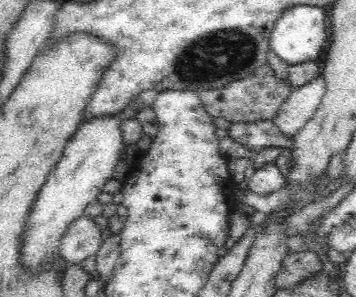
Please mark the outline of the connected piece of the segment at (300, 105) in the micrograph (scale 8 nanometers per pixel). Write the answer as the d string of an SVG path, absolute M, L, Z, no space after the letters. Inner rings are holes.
M321 76L304 86L292 88L273 119L279 132L293 138L294 134L304 127L304 123L313 118L324 94L326 94L326 81Z

